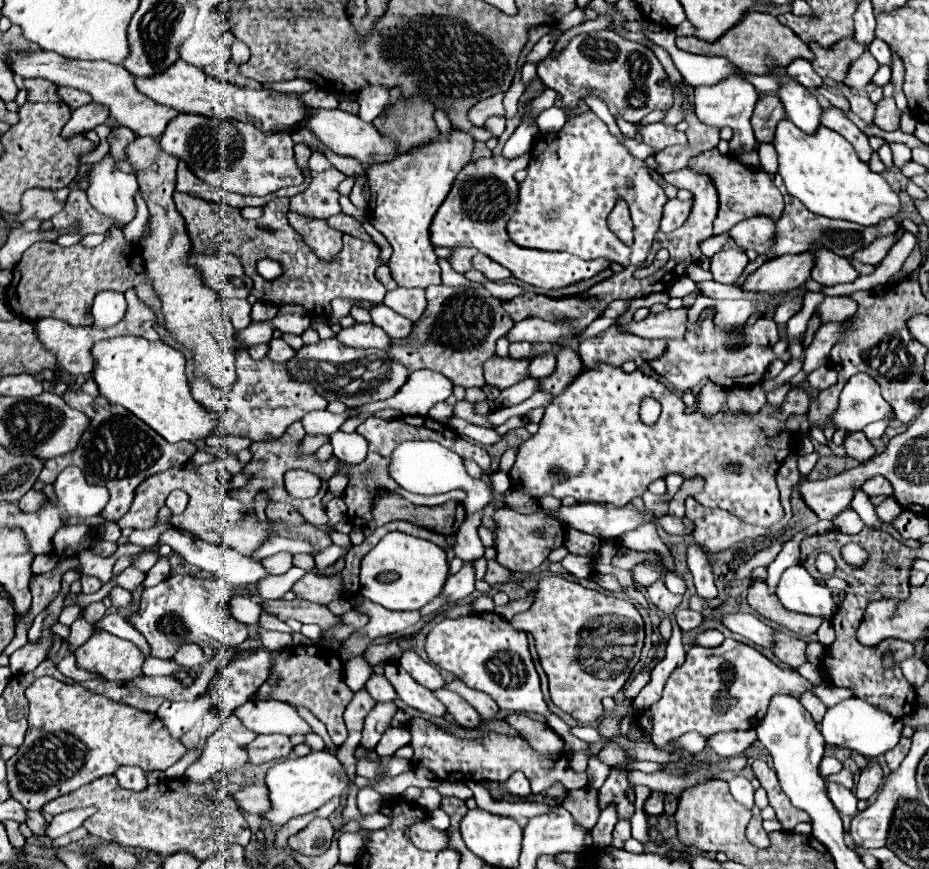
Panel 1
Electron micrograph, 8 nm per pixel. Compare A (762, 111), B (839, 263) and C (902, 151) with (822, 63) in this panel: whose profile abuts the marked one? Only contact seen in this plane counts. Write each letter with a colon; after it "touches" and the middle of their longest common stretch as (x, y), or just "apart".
A: apart
B: apart
C: apart

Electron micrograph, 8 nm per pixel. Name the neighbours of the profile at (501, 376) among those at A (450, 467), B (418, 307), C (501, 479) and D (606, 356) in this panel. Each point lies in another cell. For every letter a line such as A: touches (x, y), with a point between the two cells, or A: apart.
A: apart
B: apart
C: apart
D: apart

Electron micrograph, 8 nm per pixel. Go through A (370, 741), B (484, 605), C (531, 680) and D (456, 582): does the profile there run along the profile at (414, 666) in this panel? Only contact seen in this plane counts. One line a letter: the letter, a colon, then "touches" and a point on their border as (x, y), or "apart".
A: apart
B: apart
C: touches (436, 666)
D: apart

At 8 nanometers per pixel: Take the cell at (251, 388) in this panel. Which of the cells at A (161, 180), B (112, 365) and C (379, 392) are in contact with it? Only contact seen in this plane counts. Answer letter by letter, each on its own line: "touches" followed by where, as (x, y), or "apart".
A: touches (234, 373)
B: touches (206, 407)
C: touches (307, 383)

